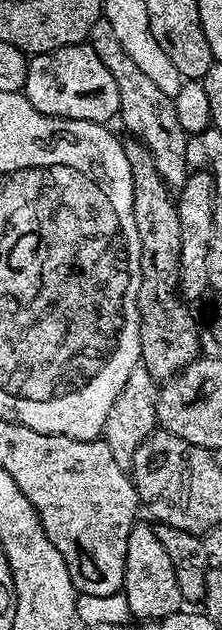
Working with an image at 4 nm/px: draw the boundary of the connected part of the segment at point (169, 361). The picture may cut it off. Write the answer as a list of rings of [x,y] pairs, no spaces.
[[[130,141],[125,144],[128,165],[132,165],[132,205],[134,206],[134,220],[136,233],[140,237],[140,289],[138,290],[138,320],[140,321],[140,363],[148,369],[152,378],[159,381],[169,381],[179,371],[199,358],[200,326],[189,311],[187,300],[183,299],[179,289],[180,281],[180,221],[172,192],[166,182],[156,173],[152,153],[140,142]]]

